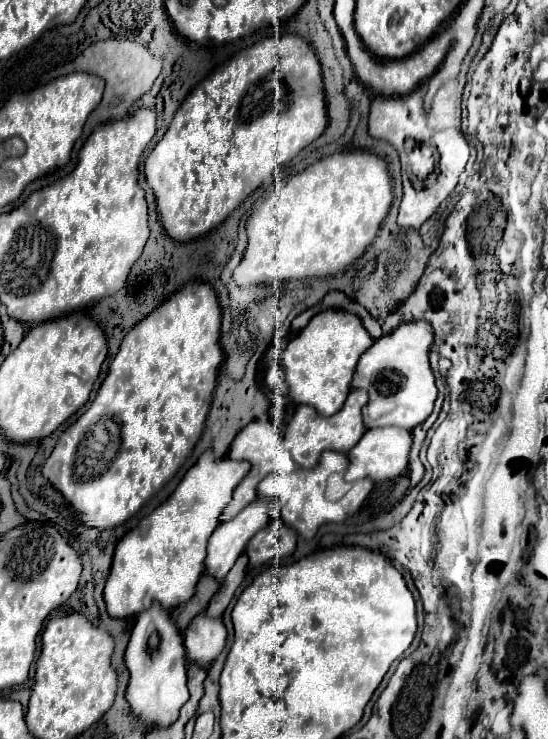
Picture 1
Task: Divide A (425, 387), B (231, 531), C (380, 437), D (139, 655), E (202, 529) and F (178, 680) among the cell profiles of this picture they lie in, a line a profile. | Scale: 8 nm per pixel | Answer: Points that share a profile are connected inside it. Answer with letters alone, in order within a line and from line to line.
A
B
C
D F
E

